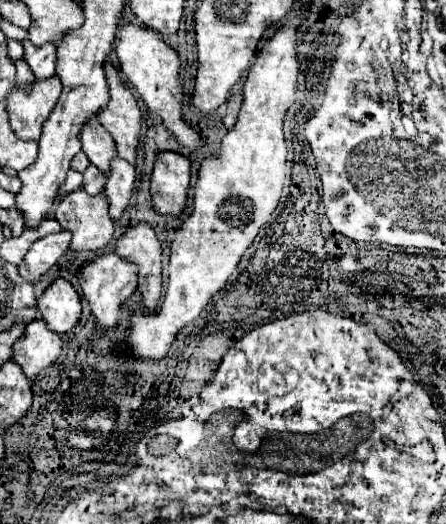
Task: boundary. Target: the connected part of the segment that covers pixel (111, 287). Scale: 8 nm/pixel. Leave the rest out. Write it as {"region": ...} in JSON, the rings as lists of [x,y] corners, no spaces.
{"region":[[[114,251],[100,255],[96,259],[92,259],[90,263],[86,263],[82,267],[82,279],[80,279],[80,287],[84,297],[90,303],[90,309],[96,317],[96,325],[100,331],[108,331],[112,329],[118,321],[118,309],[120,305],[136,291],[138,287],[138,273],[136,273],[136,265],[132,265],[132,261],[124,261],[124,257],[116,255]]]}

